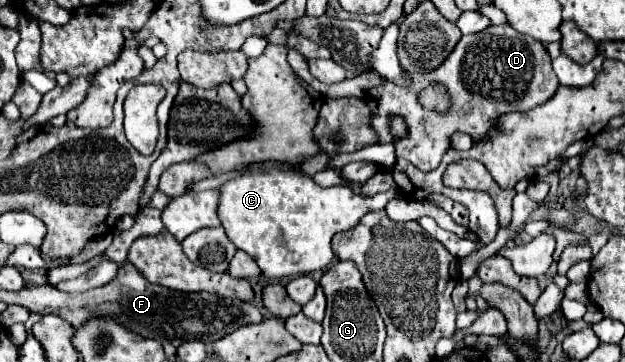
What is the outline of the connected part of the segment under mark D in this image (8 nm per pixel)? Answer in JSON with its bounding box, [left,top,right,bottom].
[365,22,559,170]

